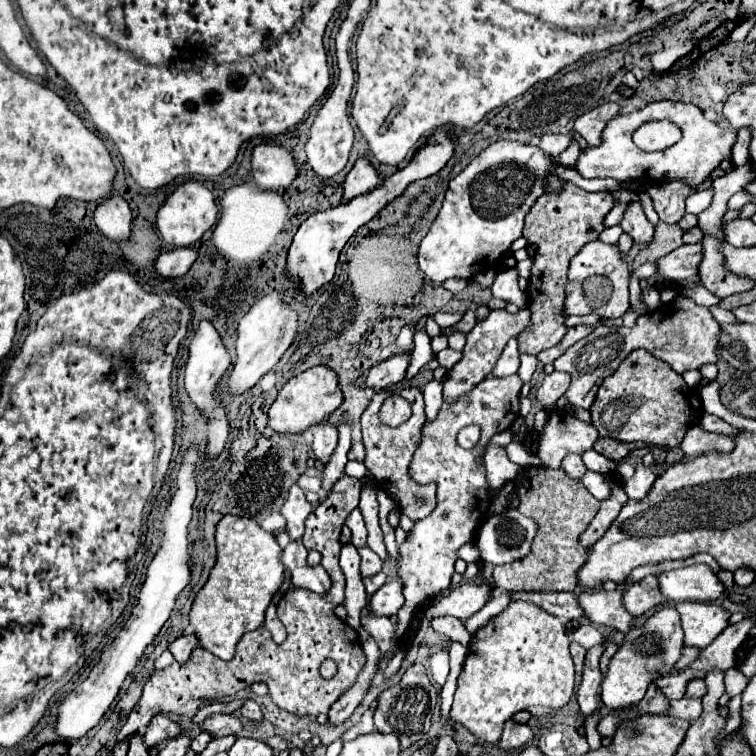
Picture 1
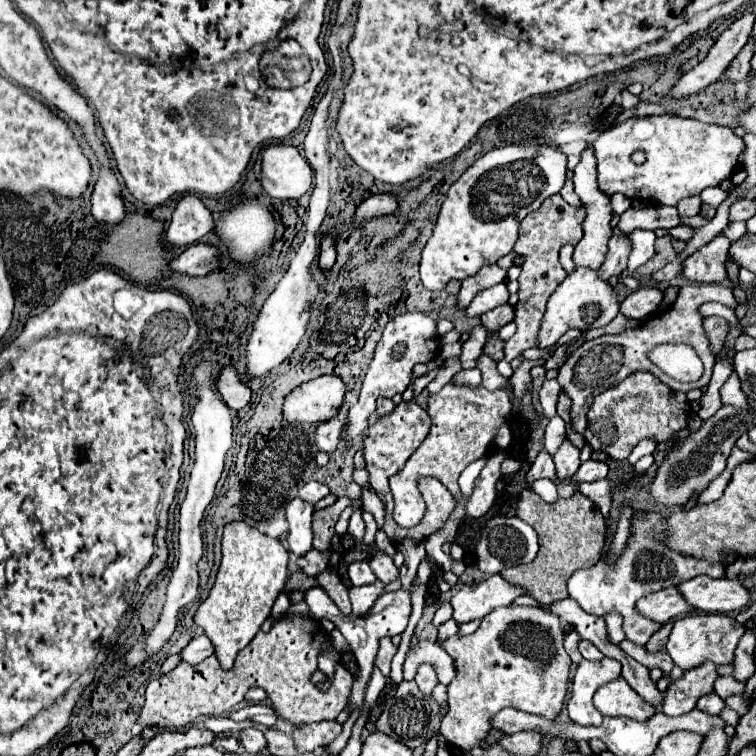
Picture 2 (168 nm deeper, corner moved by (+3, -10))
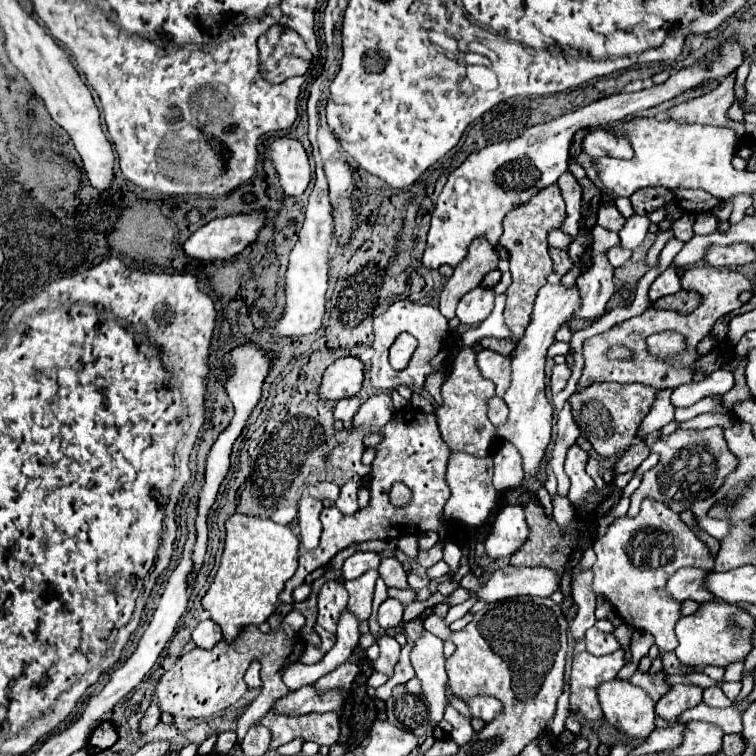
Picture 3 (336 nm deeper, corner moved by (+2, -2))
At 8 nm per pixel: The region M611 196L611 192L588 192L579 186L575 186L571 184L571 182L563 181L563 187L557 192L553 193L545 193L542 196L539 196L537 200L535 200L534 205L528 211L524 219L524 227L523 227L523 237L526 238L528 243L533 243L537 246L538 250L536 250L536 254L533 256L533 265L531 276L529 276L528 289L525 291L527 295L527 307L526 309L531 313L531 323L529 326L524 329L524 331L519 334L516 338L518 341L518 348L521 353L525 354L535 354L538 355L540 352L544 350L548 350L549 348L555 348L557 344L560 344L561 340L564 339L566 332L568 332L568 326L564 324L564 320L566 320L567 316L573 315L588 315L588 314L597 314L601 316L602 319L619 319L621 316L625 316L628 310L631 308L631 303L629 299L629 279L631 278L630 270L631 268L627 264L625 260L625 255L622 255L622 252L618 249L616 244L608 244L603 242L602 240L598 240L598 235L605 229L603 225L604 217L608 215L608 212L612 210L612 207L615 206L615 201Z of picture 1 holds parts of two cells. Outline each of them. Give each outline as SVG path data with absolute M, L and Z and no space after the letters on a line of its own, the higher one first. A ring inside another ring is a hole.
M563 181L563 187L557 192L545 193L535 200L534 205L528 211L524 219L523 237L528 243L537 246L533 256L531 276L529 276L526 309L531 313L531 323L516 338L521 353L538 355L544 350L555 348L564 339L568 326L564 324L567 315L565 313L565 291L567 288L568 272L572 257L576 256L588 242L598 239L598 235L605 229L604 217L615 206L611 192L588 192L571 182Z
M602 240L588 242L572 257L570 262L567 288L565 291L565 313L567 316L597 314L602 319L619 319L631 308L629 299L629 279L631 268L625 255L616 244Z

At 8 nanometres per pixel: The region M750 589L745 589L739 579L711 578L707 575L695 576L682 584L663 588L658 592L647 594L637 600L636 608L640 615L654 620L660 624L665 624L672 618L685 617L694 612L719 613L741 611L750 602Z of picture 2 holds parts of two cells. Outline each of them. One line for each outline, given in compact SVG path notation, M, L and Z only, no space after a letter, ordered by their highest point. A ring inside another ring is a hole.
M699 575L678 584L678 589L695 612L725 614L741 611L750 602L750 589L745 589L739 579Z
M678 585L663 588L639 598L636 608L640 615L660 624L665 624L672 618L678 619L678 617L685 617L695 612L694 607L682 596Z

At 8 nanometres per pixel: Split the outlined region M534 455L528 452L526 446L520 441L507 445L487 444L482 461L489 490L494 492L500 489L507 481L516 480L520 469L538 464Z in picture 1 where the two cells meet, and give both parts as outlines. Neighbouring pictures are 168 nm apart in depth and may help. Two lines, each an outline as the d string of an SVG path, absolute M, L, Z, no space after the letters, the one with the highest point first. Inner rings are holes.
M514 441L505 445L507 450L508 458L517 466L519 469L525 469L525 467L532 467L532 464L538 464L535 454L531 454L526 449L526 446L520 441Z
M487 444L482 461L485 466L485 478L492 492L500 489L509 480L516 480L520 473L517 464L508 458L505 445Z

